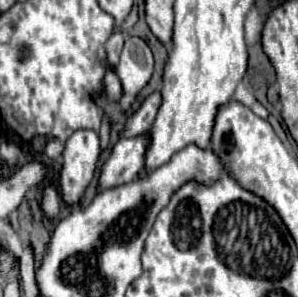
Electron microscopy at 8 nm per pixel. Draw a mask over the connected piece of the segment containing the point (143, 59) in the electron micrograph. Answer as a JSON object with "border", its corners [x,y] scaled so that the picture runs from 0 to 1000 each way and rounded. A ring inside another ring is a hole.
{"border":[[[430,125],[416,138],[403,205],[389,226],[389,246],[416,293],[416,320],[403,333],[403,354],[416,367],[443,354],[470,300],[503,273],[510,232],[517,232],[517,199],[490,138],[470,125]]]}

